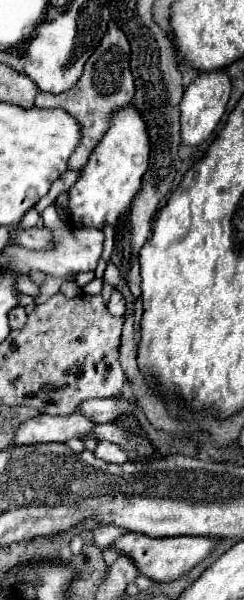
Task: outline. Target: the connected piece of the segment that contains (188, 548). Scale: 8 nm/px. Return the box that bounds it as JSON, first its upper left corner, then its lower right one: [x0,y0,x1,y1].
[108,533,214,581]

